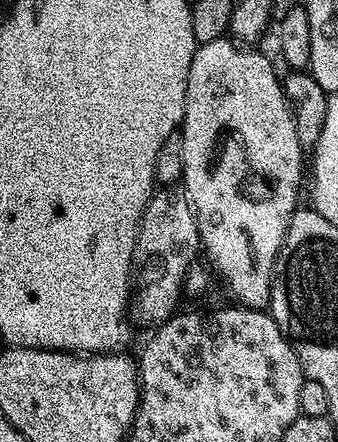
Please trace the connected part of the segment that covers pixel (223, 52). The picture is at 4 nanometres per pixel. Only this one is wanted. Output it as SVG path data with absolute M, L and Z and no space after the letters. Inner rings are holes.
M229 38L215 42L198 44L191 58L191 70L187 74L187 94L185 95L185 113L179 125L179 159L182 162L180 179L185 182L183 191L193 205L193 217L197 219L197 234L200 247L205 248L205 256L211 267L217 271L219 279L225 283L227 291L234 296L242 308L264 309L269 303L269 287L273 285L273 263L277 261L277 249L280 248L289 220L298 207L297 187L301 184L301 152L303 145L297 137L297 123L293 120L293 109L285 99L283 80L272 73L271 62L265 52L256 52L256 47L242 46Z

